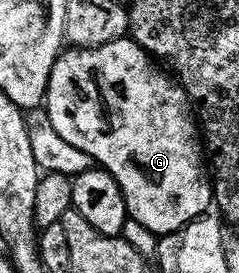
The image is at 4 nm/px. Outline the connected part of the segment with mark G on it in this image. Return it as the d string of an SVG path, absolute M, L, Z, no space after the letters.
M129 36L99 46L70 47L58 55L52 66L43 103L45 113L49 116L50 126L56 130L57 136L61 136L61 140L73 144L73 148L81 148L81 152L90 156L92 163L98 164L102 169L111 173L113 180L117 180L117 184L121 188L121 196L127 205L129 217L137 220L137 224L144 226L153 236L162 236L181 229L194 218L198 218L200 214L208 213L213 202L211 179L208 167L205 165L205 150L200 142L201 131L197 125L196 115L193 113L191 100L178 81L170 73L163 74L162 69L164 70L164 67Z

